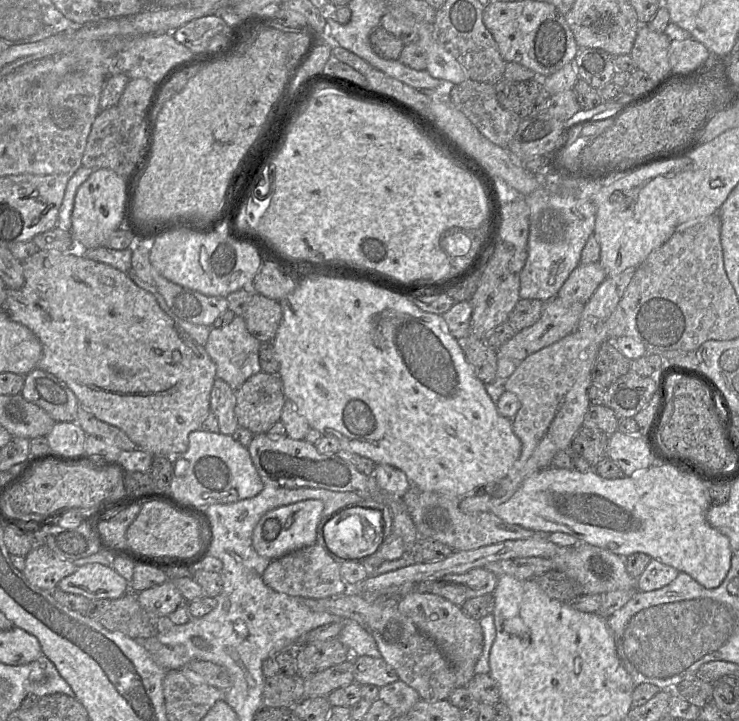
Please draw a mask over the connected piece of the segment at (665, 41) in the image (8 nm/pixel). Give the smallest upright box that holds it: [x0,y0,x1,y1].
[629,24,672,86]

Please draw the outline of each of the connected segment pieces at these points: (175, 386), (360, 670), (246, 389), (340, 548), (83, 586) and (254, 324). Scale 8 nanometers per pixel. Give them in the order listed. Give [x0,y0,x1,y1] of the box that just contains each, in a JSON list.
[[1,250,216,456],[353,656,397,688],[234,371,286,434],[323,505,382,560],[57,563,129,600],[243,292,282,343]]

